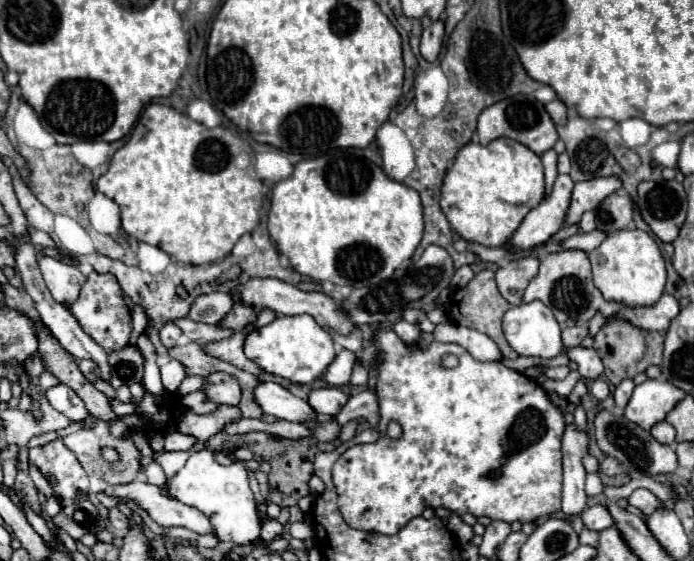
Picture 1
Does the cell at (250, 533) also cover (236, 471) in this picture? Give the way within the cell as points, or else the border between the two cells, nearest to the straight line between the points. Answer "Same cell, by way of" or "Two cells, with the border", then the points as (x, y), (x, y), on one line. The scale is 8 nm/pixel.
Same cell, by way of (241, 502)

